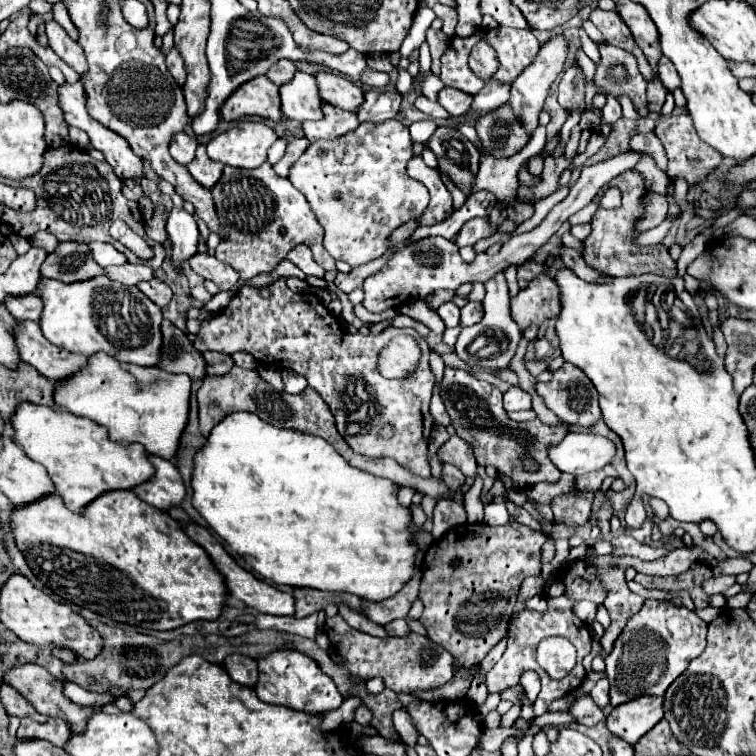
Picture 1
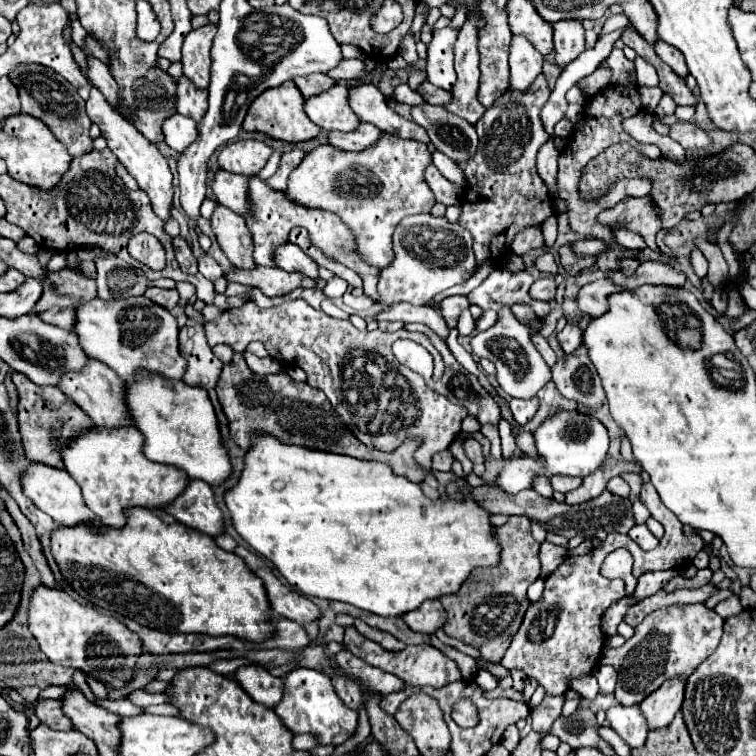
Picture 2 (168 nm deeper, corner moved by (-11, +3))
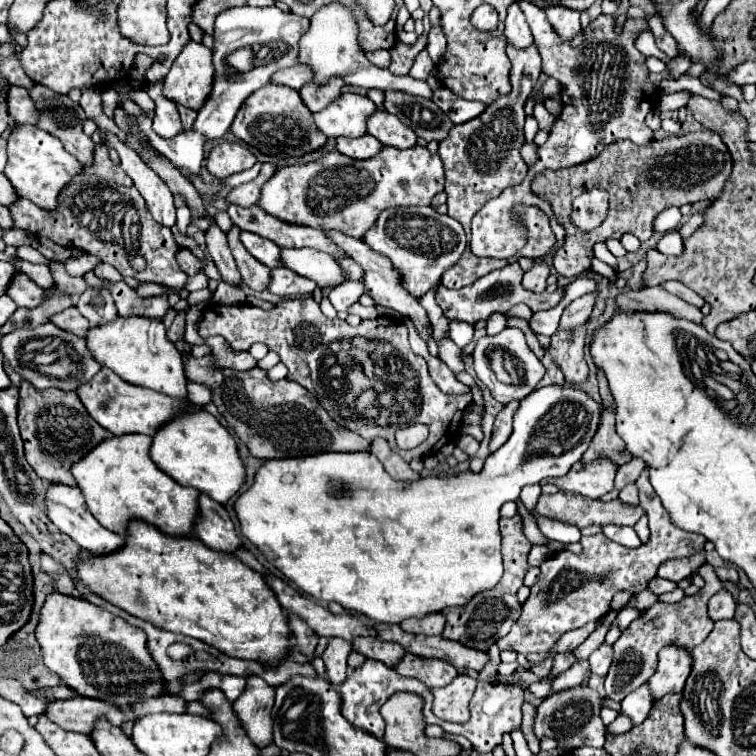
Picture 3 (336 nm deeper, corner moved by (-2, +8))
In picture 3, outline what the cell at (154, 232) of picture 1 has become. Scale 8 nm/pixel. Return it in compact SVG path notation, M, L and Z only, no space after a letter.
M182 248L182 250L178 252L178 264L180 264L180 268L182 268L186 274L190 274L190 276L194 276L194 274L202 268L200 260L198 260L190 250L186 250L186 248Z

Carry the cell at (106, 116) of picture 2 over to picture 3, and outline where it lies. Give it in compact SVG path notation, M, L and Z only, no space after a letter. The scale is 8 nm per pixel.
M102 130L100 134L104 136L108 148L116 148L122 168L134 180L134 186L146 200L146 206L148 206L150 214L154 216L154 220L162 226L172 228L176 224L176 208L174 208L172 192L166 186L166 182L154 170L150 170L150 166L146 166L142 162L142 158L132 148L122 144L114 134L110 134L106 130Z

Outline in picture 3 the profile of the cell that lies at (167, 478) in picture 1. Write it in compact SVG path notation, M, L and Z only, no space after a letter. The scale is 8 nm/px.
M200 494L200 518L194 532L198 540L216 552L234 554L238 548L242 548L242 540L236 534L230 514L206 494Z

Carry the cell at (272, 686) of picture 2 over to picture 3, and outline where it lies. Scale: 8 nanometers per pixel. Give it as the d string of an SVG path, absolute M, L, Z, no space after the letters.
M250 678L244 694L232 706L240 726L258 748L272 744L272 704L274 688L266 686L262 678Z

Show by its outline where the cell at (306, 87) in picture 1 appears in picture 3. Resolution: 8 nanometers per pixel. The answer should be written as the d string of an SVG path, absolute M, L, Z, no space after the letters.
M346 92L328 108L316 112L314 120L328 138L360 138L366 134L366 122L374 110L376 106L366 96Z

